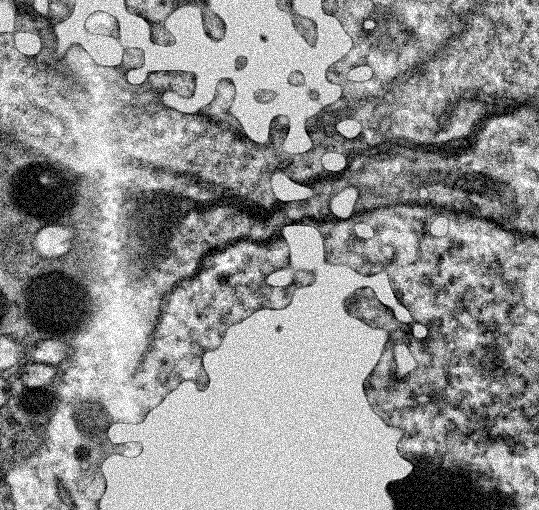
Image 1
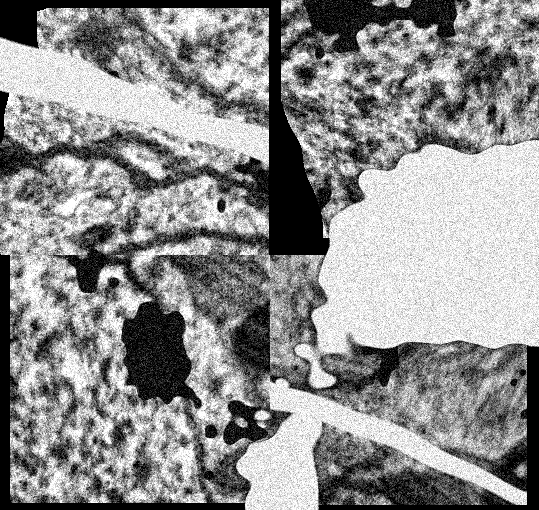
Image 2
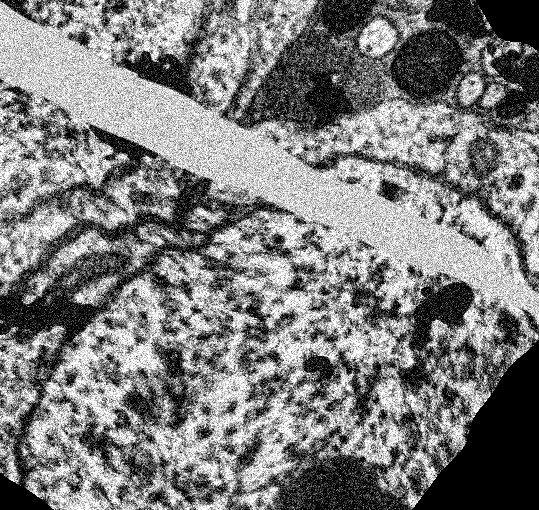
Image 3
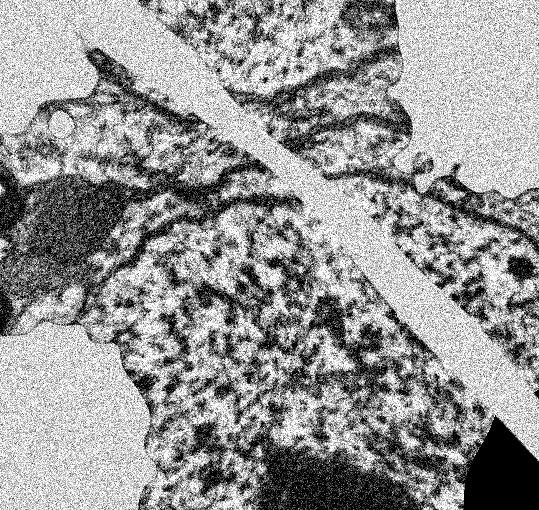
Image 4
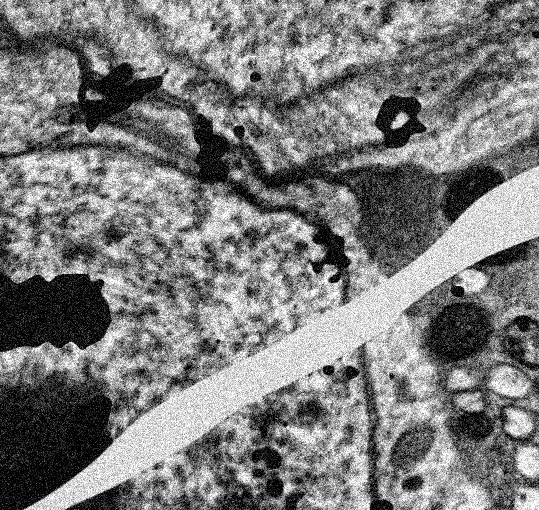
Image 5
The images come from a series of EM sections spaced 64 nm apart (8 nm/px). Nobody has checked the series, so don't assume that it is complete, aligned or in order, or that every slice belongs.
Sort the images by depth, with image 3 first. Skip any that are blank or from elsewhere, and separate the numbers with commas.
3, 5, 1, 4, 2

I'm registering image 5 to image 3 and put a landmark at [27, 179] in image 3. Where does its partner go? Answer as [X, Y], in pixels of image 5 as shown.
[193, 36]

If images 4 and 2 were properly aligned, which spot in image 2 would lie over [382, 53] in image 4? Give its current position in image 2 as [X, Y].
[195, 89]

